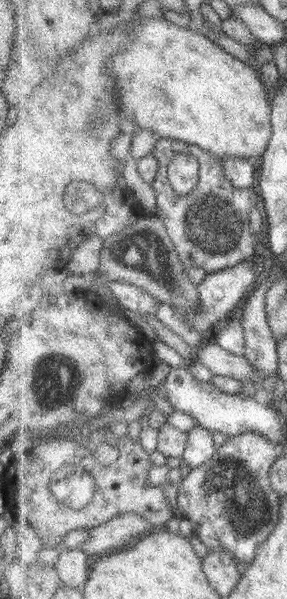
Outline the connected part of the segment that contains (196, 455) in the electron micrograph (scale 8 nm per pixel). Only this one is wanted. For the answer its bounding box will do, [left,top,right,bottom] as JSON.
[184,426,220,469]

